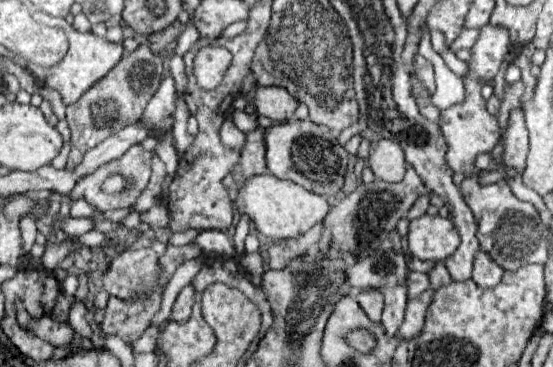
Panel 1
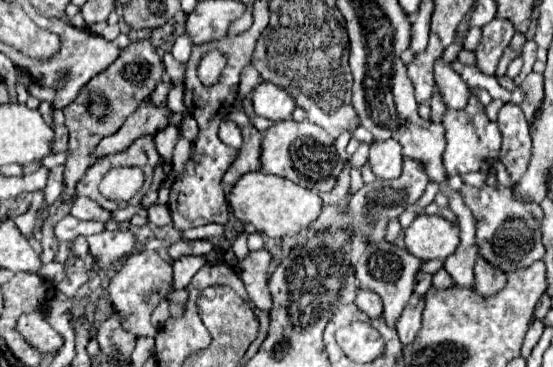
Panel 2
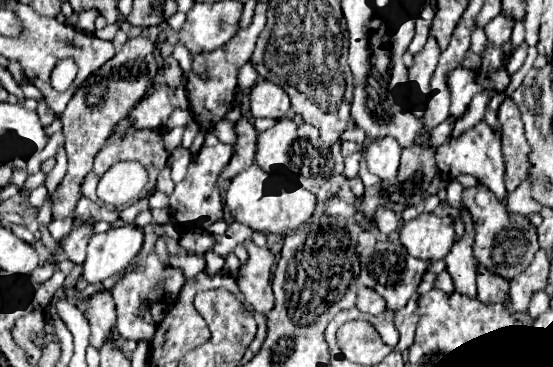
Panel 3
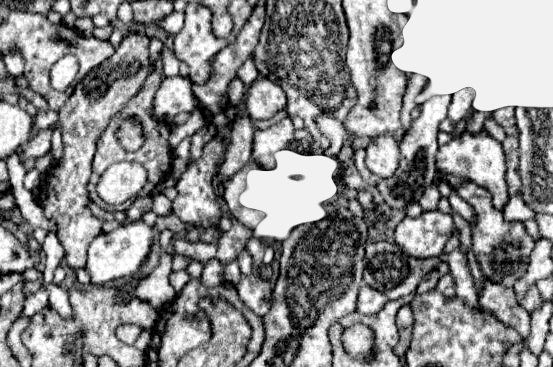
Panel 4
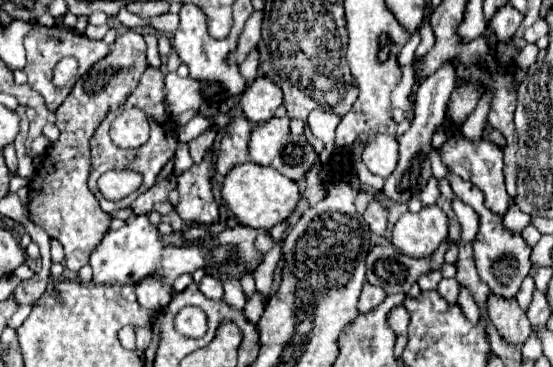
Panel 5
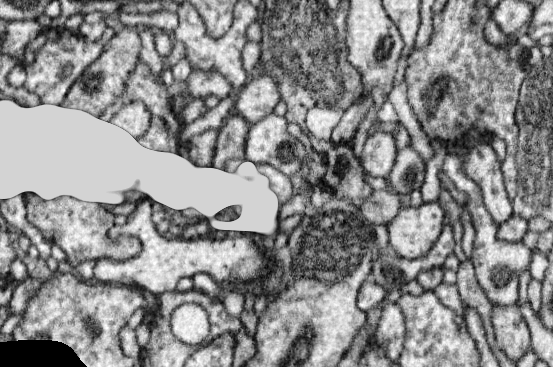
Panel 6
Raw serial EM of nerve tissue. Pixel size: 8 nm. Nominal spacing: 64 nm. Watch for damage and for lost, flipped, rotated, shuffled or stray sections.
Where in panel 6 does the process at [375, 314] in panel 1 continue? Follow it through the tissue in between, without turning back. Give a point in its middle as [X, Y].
[372, 294]

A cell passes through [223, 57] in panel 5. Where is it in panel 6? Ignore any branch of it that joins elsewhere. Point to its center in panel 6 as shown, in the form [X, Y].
[205, 53]

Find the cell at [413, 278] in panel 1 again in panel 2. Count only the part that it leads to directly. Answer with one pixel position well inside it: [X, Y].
[424, 280]

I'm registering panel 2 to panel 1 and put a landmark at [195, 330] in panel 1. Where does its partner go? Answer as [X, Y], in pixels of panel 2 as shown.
[195, 330]

